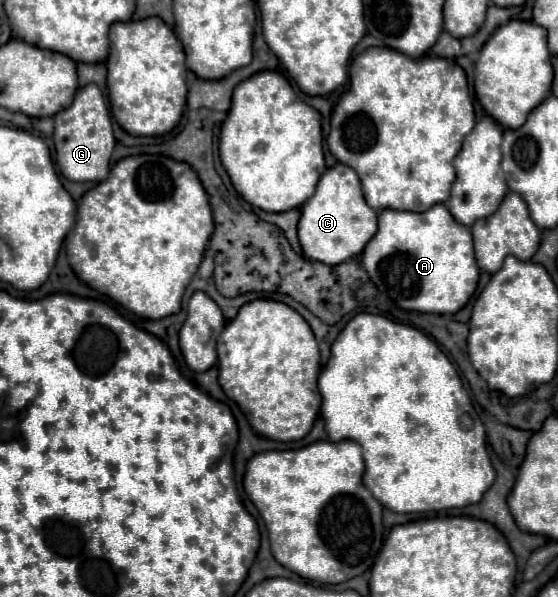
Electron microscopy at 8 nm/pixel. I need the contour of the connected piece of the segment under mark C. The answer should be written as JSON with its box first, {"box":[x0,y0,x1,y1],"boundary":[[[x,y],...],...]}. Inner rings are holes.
{"box":[298,163,378,265],"boundary":[[[336,163],[324,171],[320,183],[316,185],[316,193],[302,205],[300,211],[302,217],[298,223],[298,239],[304,255],[312,261],[328,265],[340,265],[362,253],[378,227],[376,211],[366,205],[356,171],[352,171],[352,167],[344,167],[342,163]]]}

